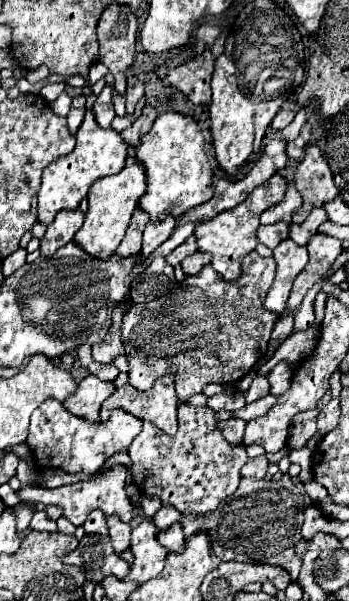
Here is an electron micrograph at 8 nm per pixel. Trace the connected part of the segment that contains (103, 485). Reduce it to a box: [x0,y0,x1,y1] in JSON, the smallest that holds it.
[17,465,133,525]

